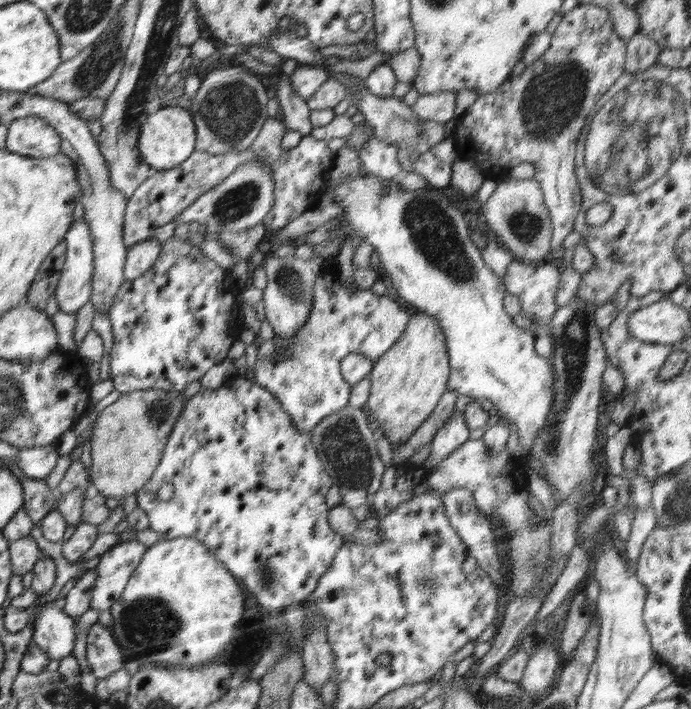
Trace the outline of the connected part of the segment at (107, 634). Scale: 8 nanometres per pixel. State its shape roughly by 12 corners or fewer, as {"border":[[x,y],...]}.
{"border":[[99,623],[87,636],[86,660],[97,680],[123,668],[110,627]]}

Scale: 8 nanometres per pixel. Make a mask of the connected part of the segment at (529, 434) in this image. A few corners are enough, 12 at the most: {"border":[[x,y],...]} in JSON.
{"border":[[363,171],[336,187],[412,313],[447,390],[492,401],[528,455],[552,359],[442,190]]}

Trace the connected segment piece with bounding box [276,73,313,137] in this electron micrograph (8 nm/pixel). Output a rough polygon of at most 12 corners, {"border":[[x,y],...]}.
{"border":[[280,73],[276,94],[287,132],[311,134],[310,108]]}

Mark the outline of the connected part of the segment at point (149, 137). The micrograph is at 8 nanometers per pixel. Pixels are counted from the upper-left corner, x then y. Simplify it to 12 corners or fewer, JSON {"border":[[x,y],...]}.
{"border":[[156,109],[141,126],[138,150],[154,171],[195,151],[190,111]]}

